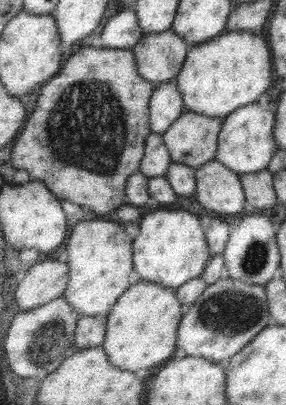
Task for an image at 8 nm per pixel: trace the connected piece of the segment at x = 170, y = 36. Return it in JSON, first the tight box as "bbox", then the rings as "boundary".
{"bbox":[131,30,190,85],"boundary":[[[172,30],[145,34],[131,48],[138,73],[154,85],[169,82],[182,69],[190,46]]]}

